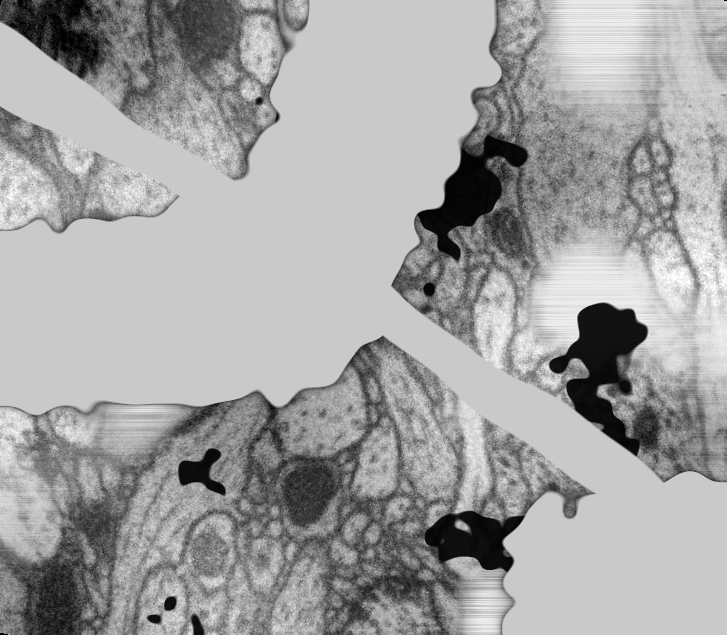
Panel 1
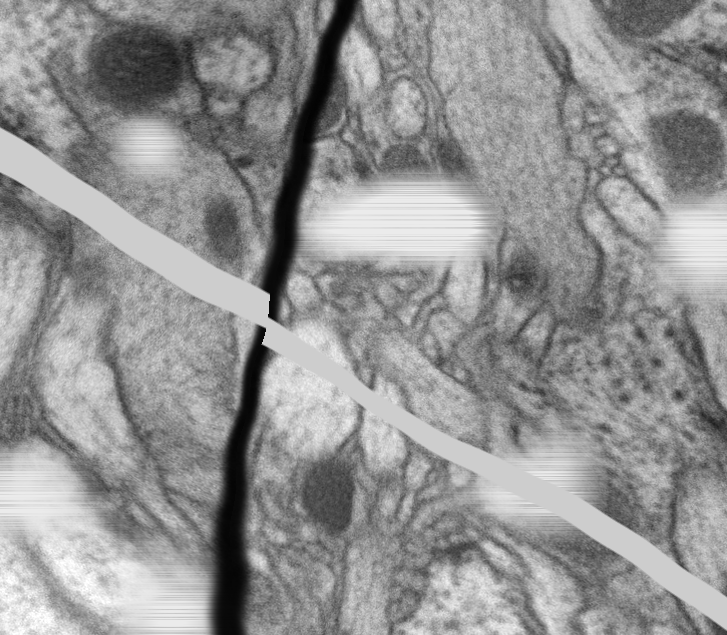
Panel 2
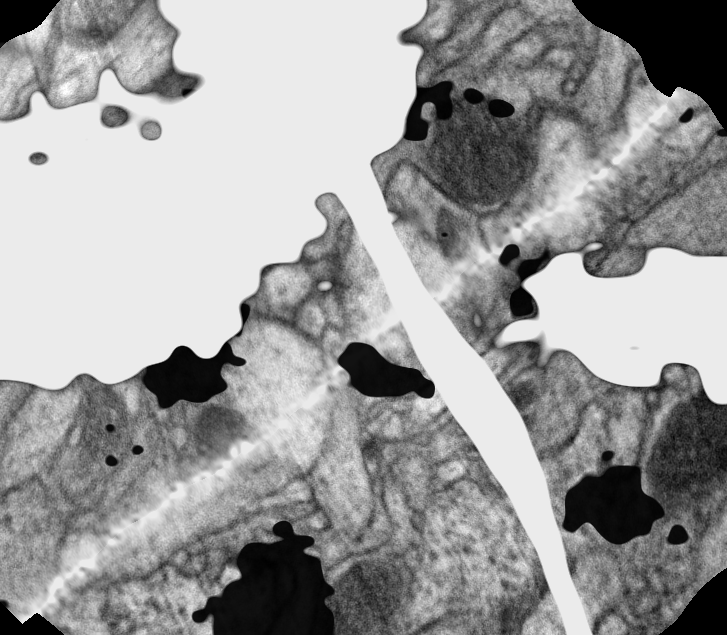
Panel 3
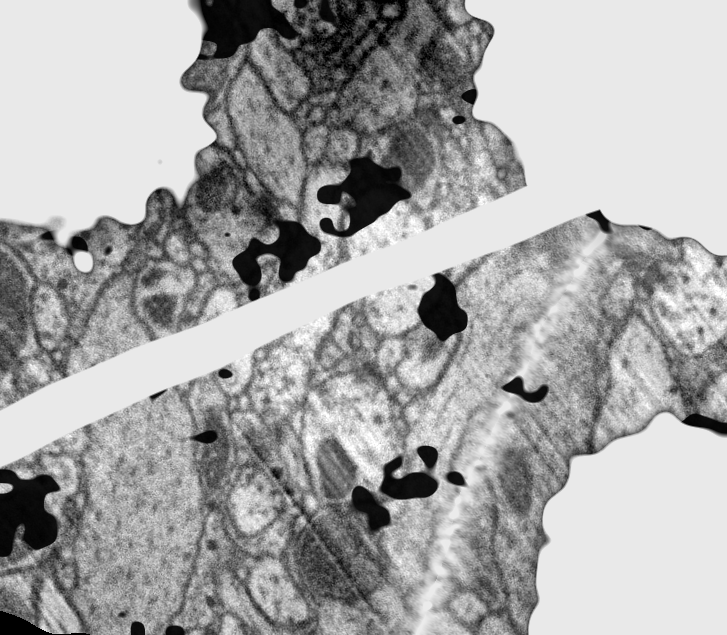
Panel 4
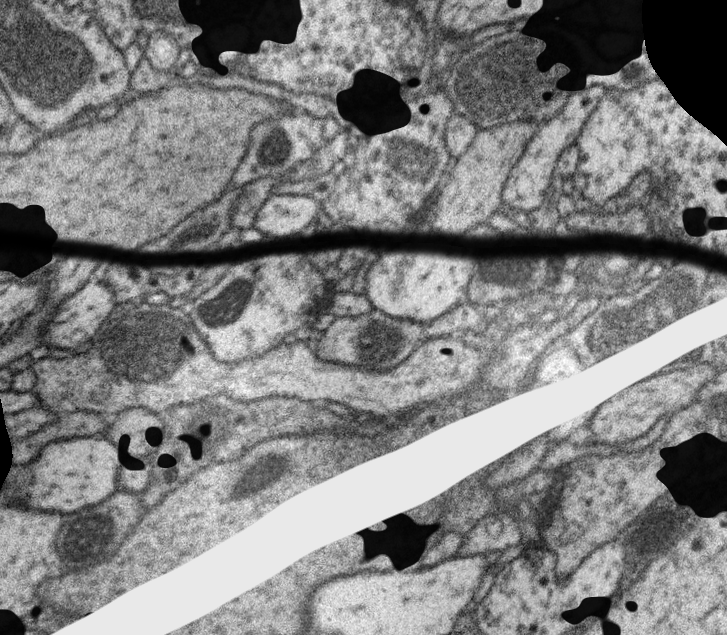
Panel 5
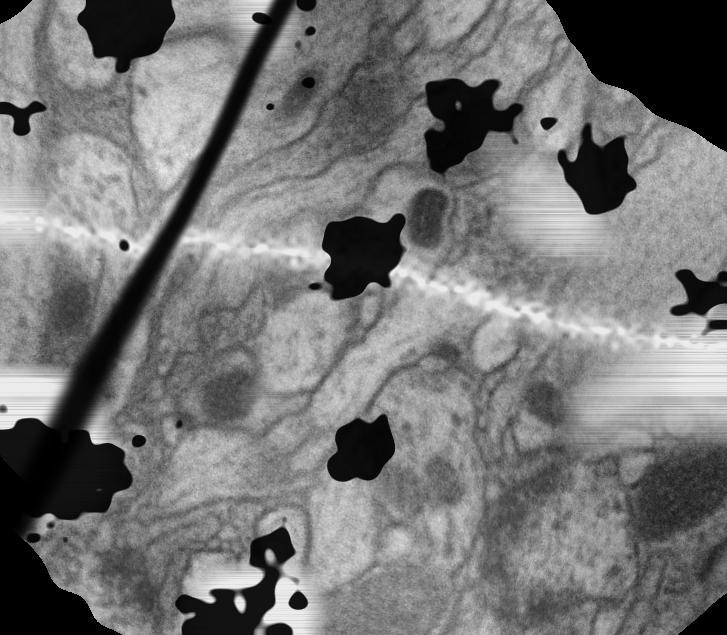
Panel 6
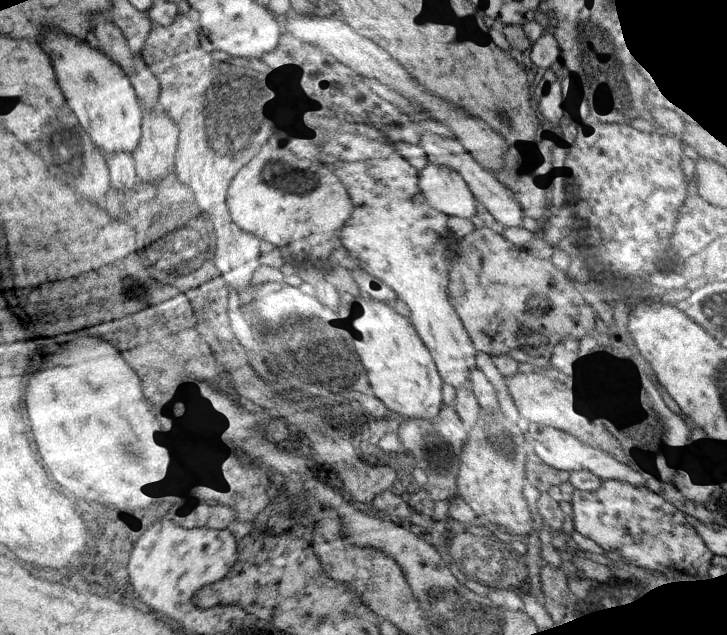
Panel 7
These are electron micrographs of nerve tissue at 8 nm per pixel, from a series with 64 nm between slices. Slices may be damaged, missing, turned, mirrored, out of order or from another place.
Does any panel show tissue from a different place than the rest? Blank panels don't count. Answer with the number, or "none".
none

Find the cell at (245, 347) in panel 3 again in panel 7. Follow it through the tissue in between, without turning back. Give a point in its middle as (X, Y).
(401, 373)

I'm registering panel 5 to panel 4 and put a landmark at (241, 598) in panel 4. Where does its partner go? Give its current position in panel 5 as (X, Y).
(71, 283)

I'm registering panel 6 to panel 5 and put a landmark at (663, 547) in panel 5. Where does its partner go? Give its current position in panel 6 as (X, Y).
(48, 304)

